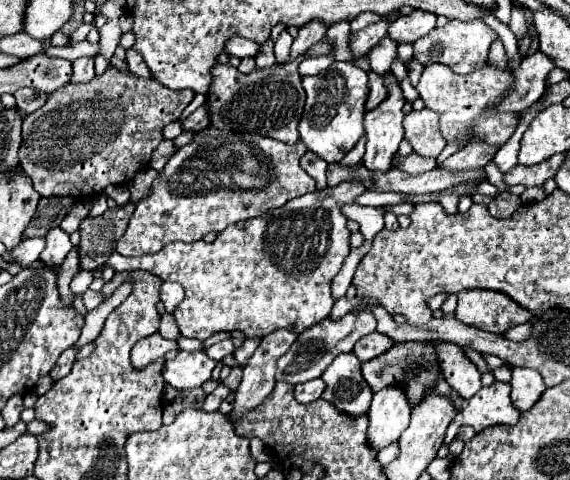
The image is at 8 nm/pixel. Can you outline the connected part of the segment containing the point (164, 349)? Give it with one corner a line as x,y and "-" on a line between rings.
159,332
153,336
147,336
139,340
133,350
131,350
131,362
135,368
145,368
147,364
155,362
157,358
163,358
169,350
175,350
177,342
175,340
165,340

